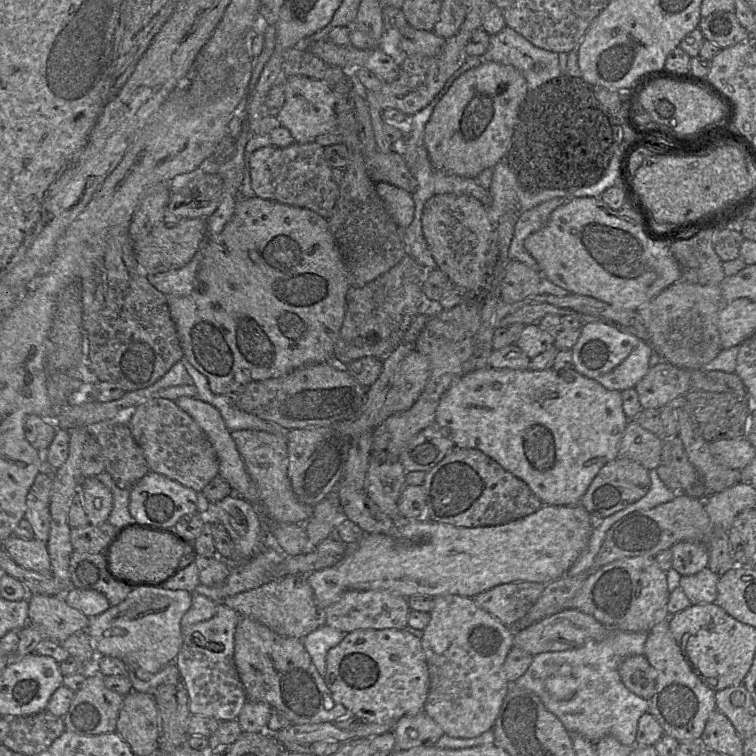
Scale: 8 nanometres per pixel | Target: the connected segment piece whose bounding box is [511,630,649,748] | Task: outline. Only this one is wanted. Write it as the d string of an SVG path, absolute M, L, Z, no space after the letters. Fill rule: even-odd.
M610 630L604 639L590 641L575 649L539 653L533 656L527 671L511 684L526 688L535 693L545 707L563 723L569 733L581 735L593 743L610 735L615 737L624 746L633 748L636 745L638 721L644 713L649 711L649 701L637 696L623 684L619 675L619 667L626 658L643 655L648 633ZM560 674L571 674L579 681L577 692L567 701L554 698L545 688L545 681L549 676Z

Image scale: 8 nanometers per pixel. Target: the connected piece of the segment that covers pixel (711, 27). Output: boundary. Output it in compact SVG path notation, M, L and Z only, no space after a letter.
M713 12L701 17L698 27L705 40L715 43L721 49L744 42L750 37L734 12Z

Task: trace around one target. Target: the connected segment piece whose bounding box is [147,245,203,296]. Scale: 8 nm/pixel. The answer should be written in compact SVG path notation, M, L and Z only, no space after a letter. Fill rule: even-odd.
M203 245L184 267L167 272L149 274L147 278L164 295L189 295L199 287L198 269L202 259Z

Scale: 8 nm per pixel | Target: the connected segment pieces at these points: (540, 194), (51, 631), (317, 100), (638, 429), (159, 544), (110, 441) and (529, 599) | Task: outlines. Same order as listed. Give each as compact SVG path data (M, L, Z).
M505 160L493 168L493 176L489 192L492 203L488 209L489 219L497 224L507 212L523 213L539 204L554 198L570 199L572 192L558 189L542 189L529 192L521 188L517 176Z
M29 594L23 599L29 600L28 618L29 624L37 627L44 639L49 639L56 643L61 643L71 634L86 630L90 618L79 610L69 606L62 596Z
M292 75L282 80L285 102L276 115L281 126L287 128L298 143L315 142L317 136L337 129L336 97L330 85L304 75Z
M629 420L619 445L618 458L635 460L648 470L656 469L662 464L663 440L636 420Z
M130 528L111 547L108 570L121 581L160 581L178 567L188 543L169 533Z
M99 422L86 427L100 444L105 471L121 489L131 489L150 470L128 425Z
M528 581L505 583L481 592L473 599L478 607L515 629L518 621L538 600L545 585Z

